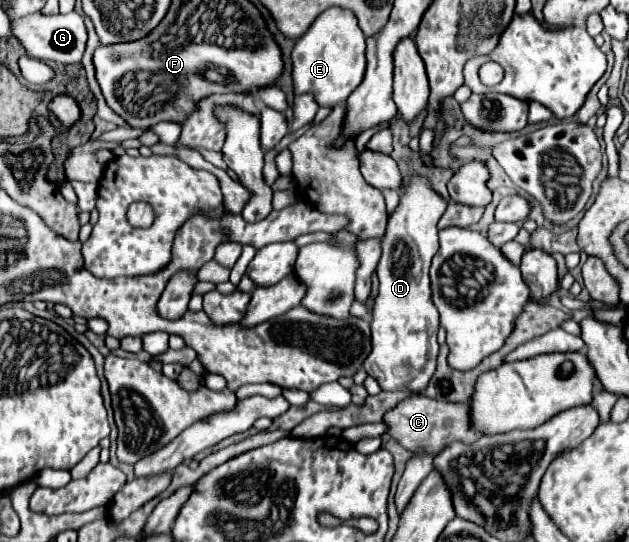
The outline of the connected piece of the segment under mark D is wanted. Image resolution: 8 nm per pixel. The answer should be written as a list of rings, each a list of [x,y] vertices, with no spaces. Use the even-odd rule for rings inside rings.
[[[409,174],[409,178],[401,182],[399,192],[401,198],[389,214],[383,236],[383,256],[377,264],[379,294],[371,312],[373,350],[365,358],[363,368],[381,384],[383,391],[423,392],[435,372],[439,352],[439,312],[431,302],[429,266],[439,250],[437,222],[447,210],[447,200],[433,188],[429,178],[419,174]]]

